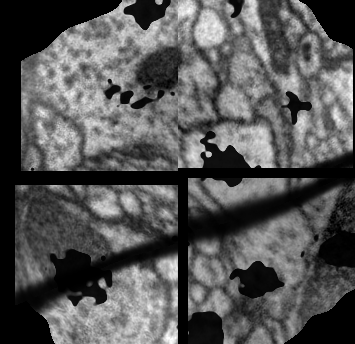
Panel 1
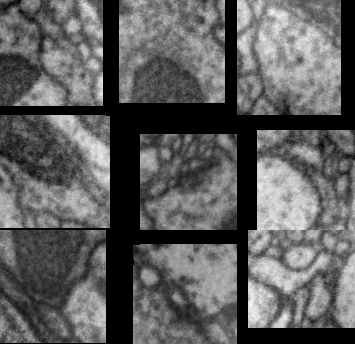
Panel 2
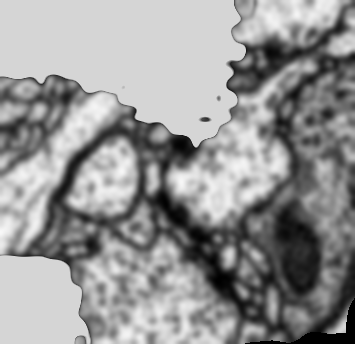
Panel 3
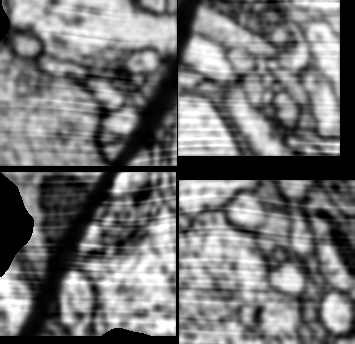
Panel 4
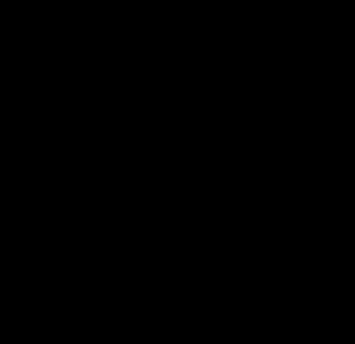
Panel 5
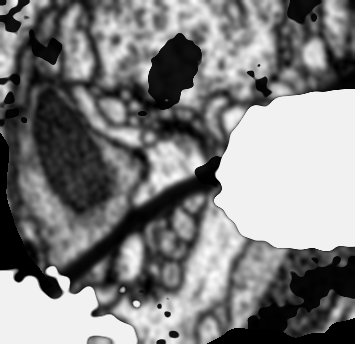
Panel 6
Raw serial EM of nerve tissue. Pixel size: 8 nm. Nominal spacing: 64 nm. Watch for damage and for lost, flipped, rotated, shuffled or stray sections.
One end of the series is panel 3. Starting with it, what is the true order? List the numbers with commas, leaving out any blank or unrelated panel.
3, 6, 4, 1, 2

